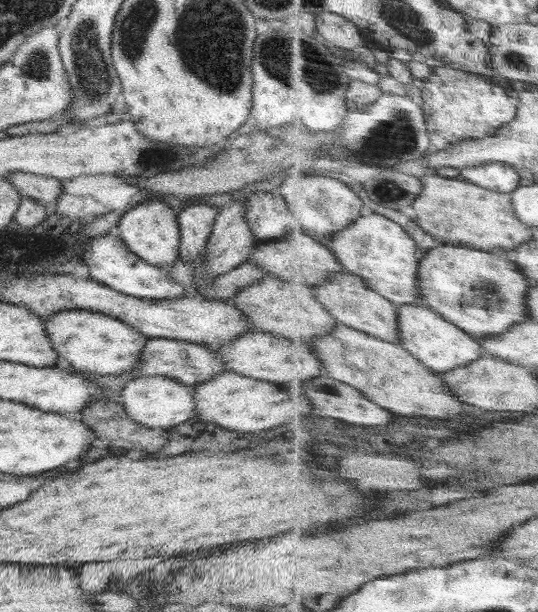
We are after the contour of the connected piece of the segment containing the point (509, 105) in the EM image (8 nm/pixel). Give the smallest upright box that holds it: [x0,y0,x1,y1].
[422,63,520,151]

